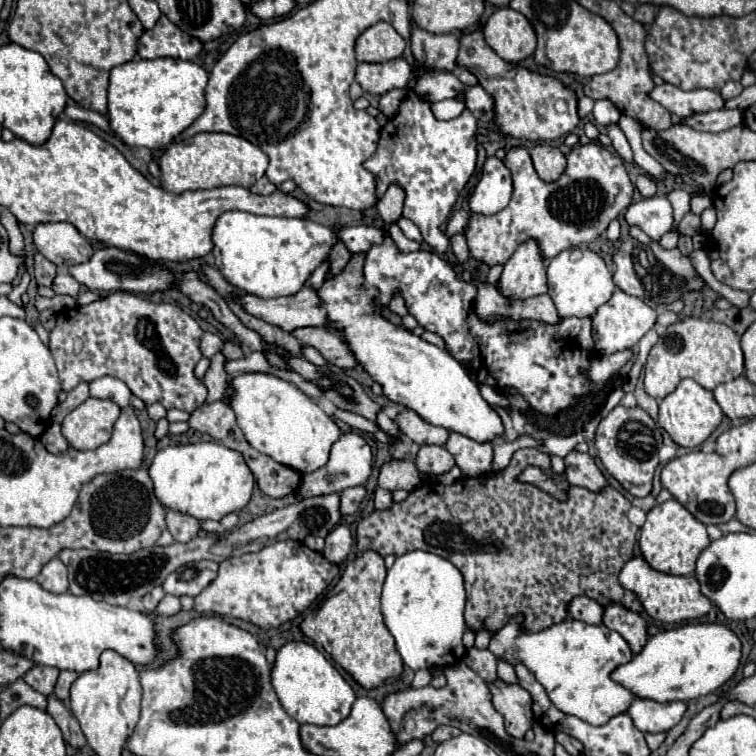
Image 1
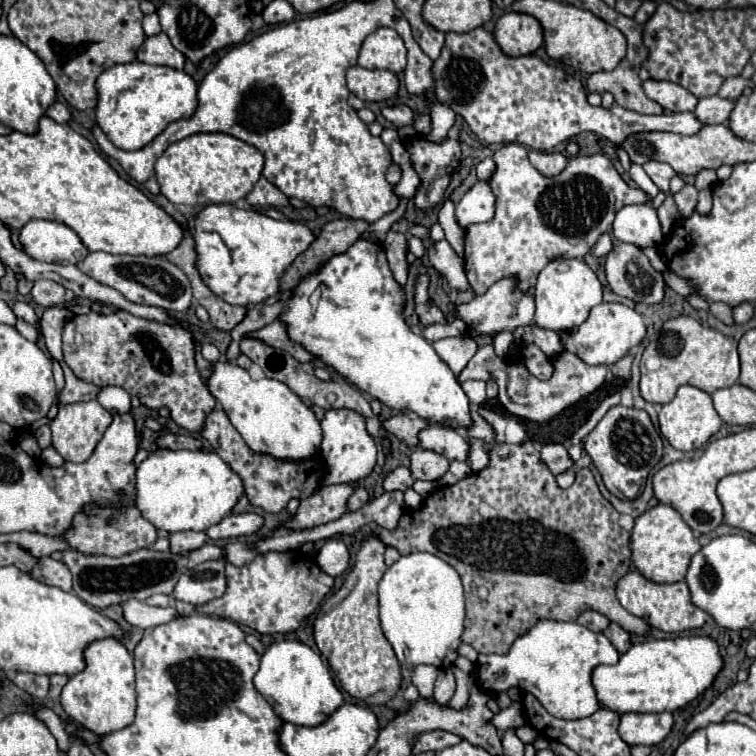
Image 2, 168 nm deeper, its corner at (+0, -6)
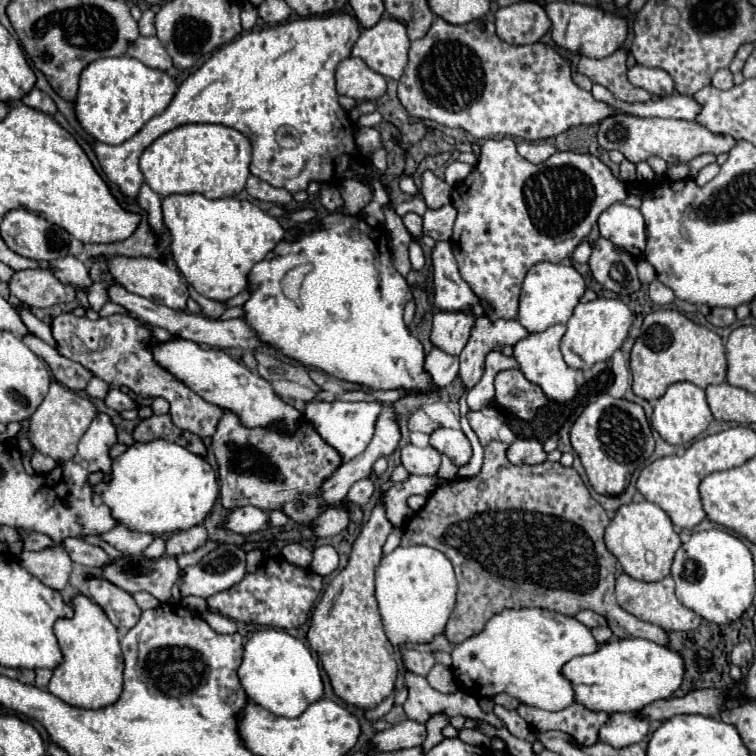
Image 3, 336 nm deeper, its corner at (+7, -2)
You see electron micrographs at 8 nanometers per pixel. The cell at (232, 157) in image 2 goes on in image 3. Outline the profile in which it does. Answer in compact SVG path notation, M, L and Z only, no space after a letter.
M186 124L154 140L140 158L146 184L160 196L202 194L206 198L236 196L250 176L250 140L234 128L220 124Z

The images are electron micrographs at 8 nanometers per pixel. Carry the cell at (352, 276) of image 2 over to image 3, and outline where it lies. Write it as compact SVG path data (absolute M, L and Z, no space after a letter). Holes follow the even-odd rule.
M330 214L312 234L302 236L300 240L282 240L262 262L252 268L248 276L248 290L252 292L252 298L244 304L246 322L266 344L282 350L286 356L302 362L304 366L318 368L340 380L354 382L370 390L404 390L410 394L436 392L438 388L424 368L424 346L408 332L402 320L404 304L412 300L412 292L404 276L400 276L400 272L392 266L386 238L382 238L386 230L372 228L368 222L360 220L364 218ZM300 264L314 266L300 288L301 307L282 294L282 278L288 270Z

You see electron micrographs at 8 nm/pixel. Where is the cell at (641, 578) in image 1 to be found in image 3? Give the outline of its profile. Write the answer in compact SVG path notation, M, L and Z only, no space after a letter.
M620 574L616 578L616 602L626 610L630 612L632 616L644 620L644 622L650 622L650 624L656 624L660 626L662 630L666 632L672 632L672 630L694 630L702 618L688 610L674 594L674 580L672 576L666 576L664 580L660 582L640 582L640 580L634 580L630 578L628 574Z

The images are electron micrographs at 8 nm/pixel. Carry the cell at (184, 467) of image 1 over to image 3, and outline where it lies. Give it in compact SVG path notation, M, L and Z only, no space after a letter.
M152 440L148 444L136 442L112 462L112 480L108 484L100 482L94 488L96 488L94 502L96 504L104 502L106 506L110 506L112 516L116 516L116 520L130 526L132 530L158 534L158 536L178 530L188 530L192 526L202 524L220 494L220 484L214 468L202 456L192 454L180 444L168 440Z

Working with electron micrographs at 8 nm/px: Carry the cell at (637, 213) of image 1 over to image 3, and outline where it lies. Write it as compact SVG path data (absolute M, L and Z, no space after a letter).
M624 202L612 204L598 218L598 228L604 238L624 248L634 258L644 254L646 248L646 224L638 208L626 206Z

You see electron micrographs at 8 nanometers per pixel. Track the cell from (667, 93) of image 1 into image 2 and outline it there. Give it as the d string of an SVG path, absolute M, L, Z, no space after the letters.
M649 78L643 82L643 90L647 98L659 102L669 112L687 112L687 110L693 110L697 104L697 98L675 82Z

